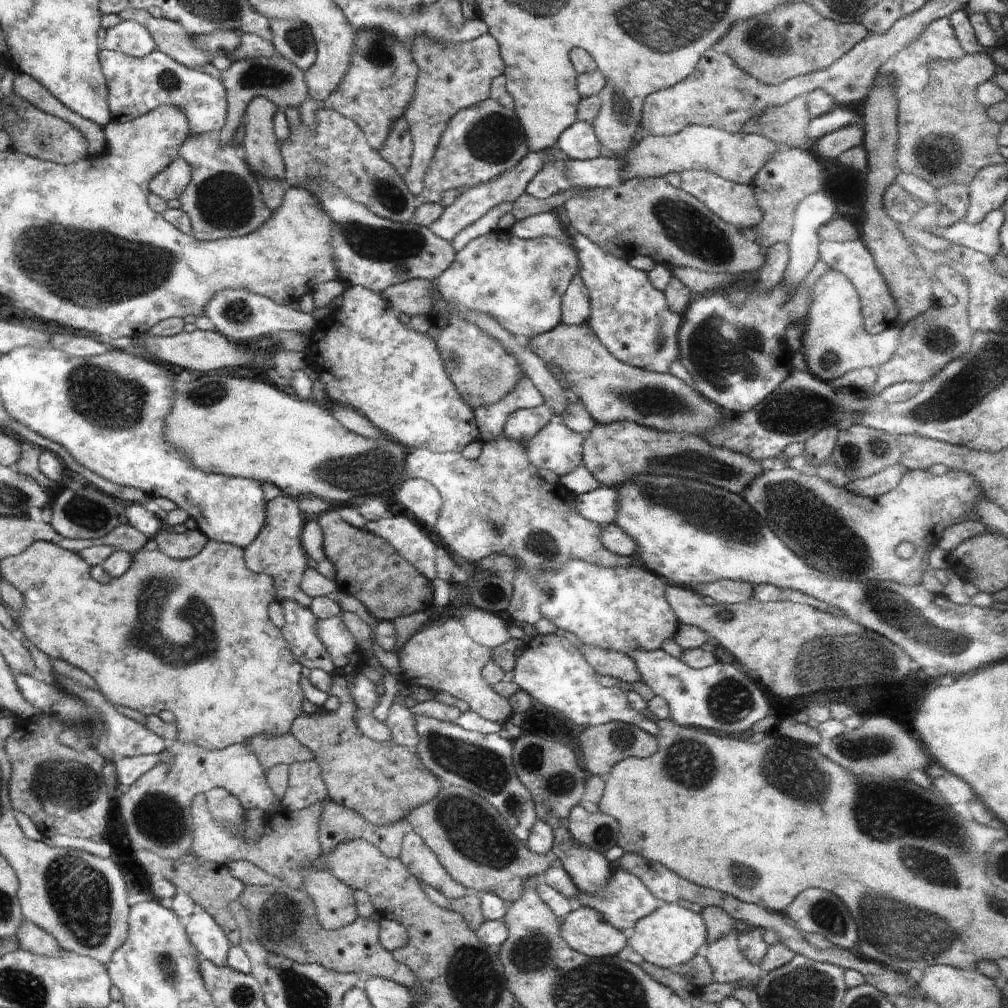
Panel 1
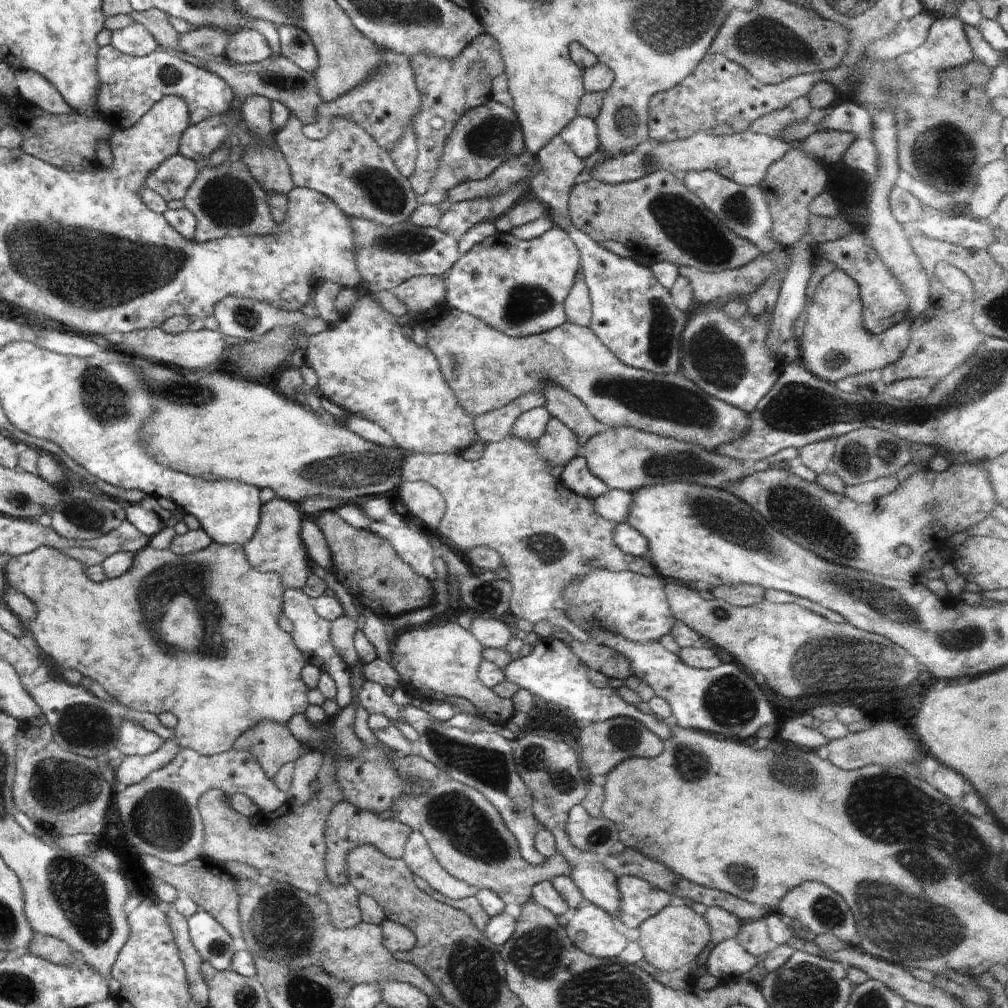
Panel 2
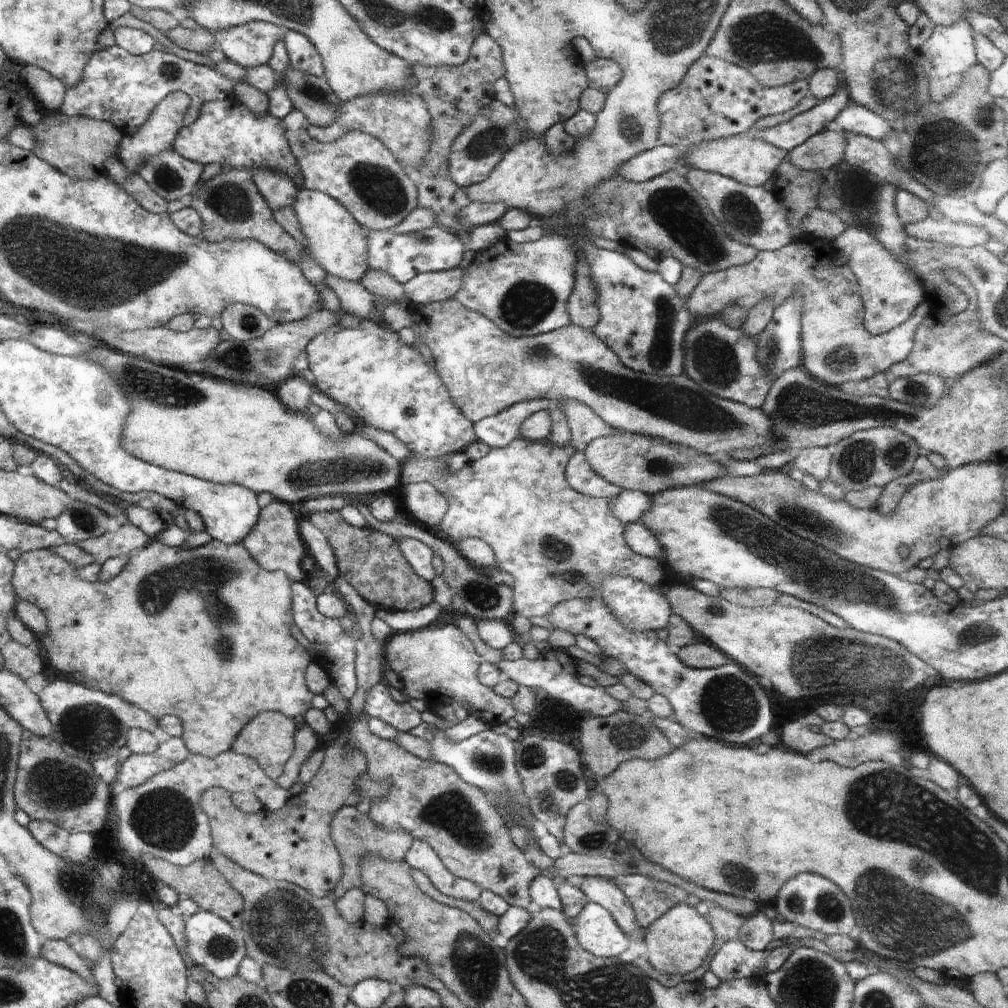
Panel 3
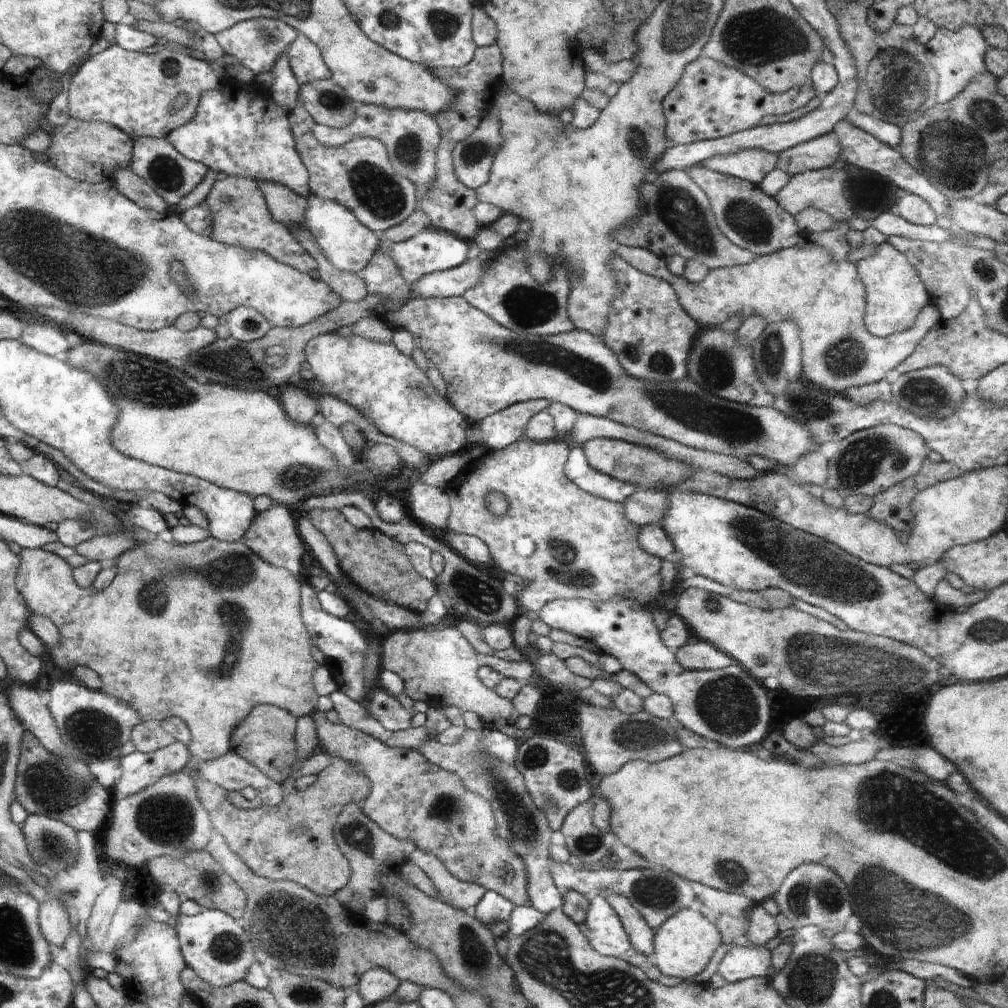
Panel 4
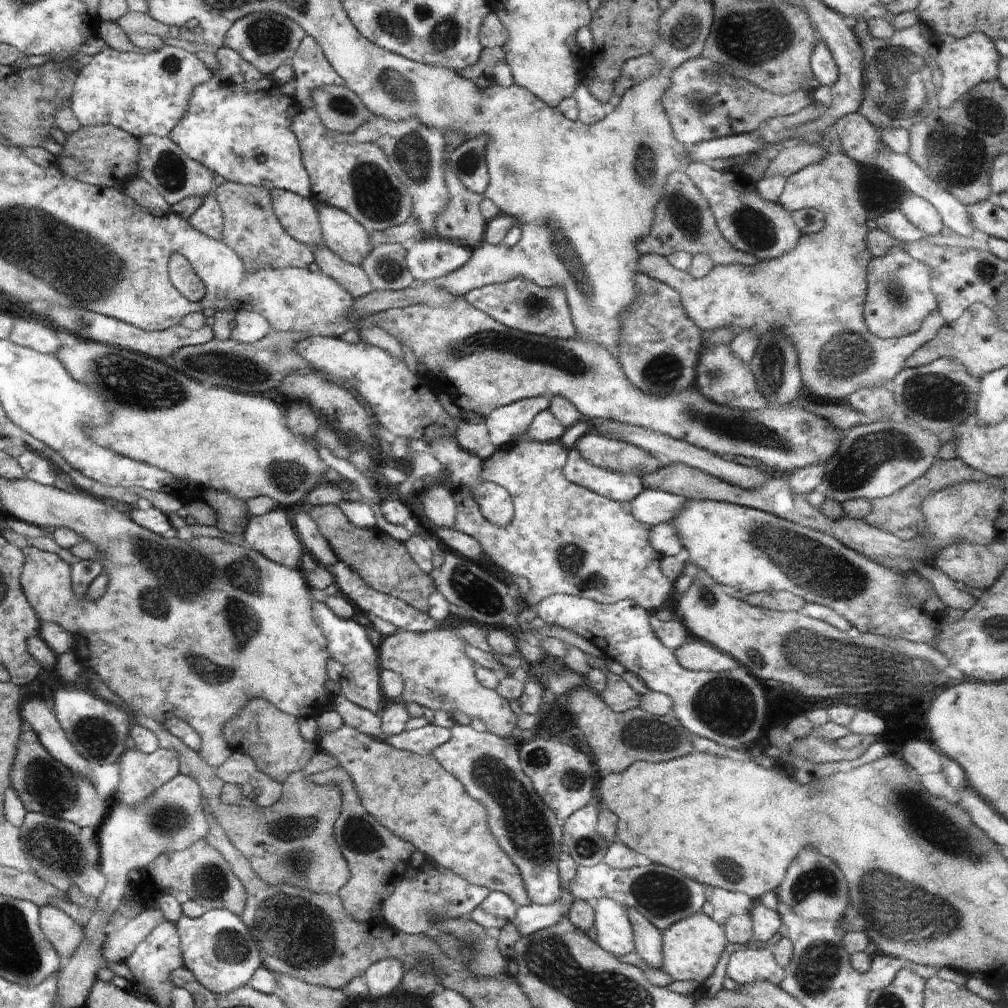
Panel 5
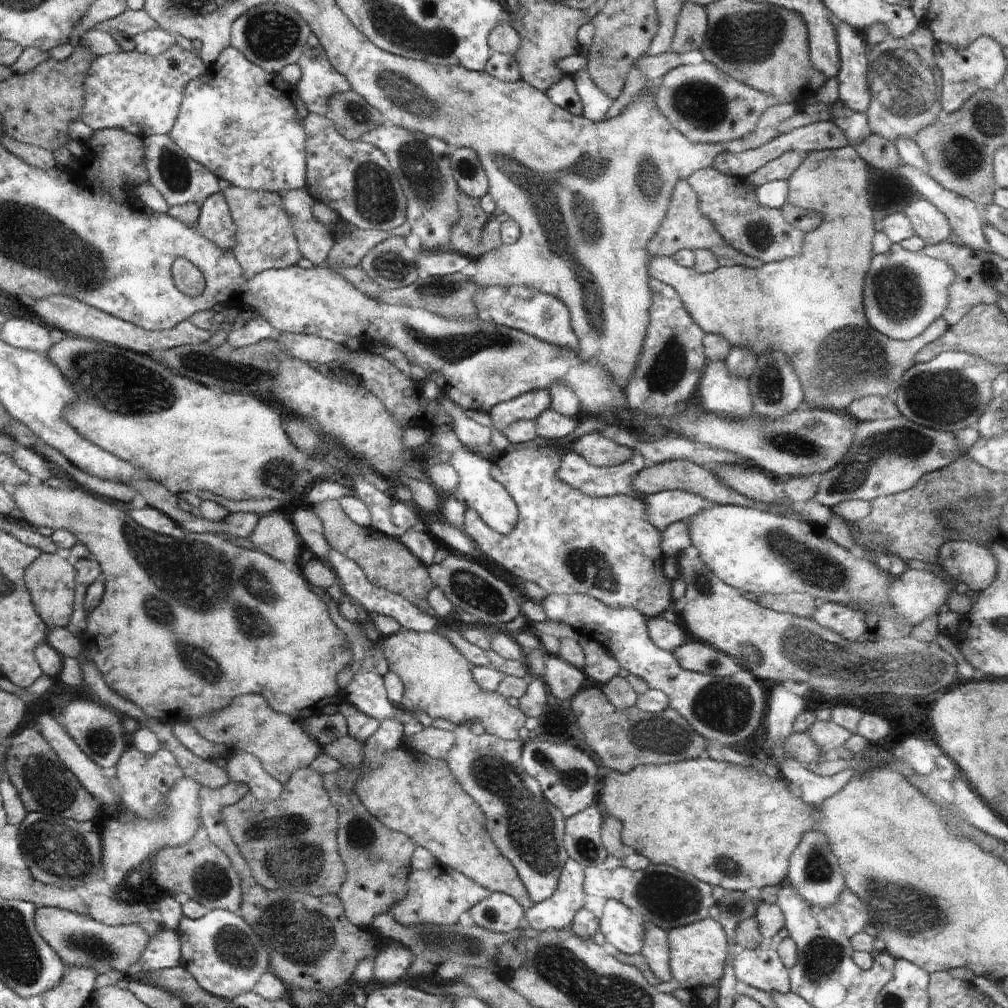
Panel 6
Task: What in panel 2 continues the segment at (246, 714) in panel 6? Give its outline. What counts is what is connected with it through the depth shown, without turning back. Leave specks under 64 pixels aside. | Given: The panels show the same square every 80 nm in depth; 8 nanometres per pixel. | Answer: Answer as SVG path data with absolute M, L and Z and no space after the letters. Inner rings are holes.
M271 720L244 732L233 748L252 753L271 779L284 763L304 754L304 746L294 738L288 725Z

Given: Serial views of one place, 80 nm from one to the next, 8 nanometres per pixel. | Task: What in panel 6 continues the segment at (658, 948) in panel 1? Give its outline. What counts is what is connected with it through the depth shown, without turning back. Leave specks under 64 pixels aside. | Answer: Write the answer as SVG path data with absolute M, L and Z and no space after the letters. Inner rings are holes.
M710 916L704 920L670 929L669 955L673 977L686 989L709 987L722 978L727 956L727 936L721 924Z

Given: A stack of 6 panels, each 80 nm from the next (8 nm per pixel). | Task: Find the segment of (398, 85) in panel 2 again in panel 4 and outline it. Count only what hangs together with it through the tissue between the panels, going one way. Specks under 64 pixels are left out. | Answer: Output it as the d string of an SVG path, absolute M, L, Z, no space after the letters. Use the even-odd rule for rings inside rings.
M364 105L357 110L355 119L341 129L324 125L313 128L314 136L323 145L341 147L352 139L368 137L378 139L388 149L393 167L418 188L418 203L422 202L435 187L437 179L436 154L441 144L441 129L430 114L402 109L390 110L380 105Z

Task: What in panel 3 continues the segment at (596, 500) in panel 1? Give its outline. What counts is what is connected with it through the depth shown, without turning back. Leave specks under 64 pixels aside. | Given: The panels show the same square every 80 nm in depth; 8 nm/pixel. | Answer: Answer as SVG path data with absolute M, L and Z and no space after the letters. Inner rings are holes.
M624 489L615 499L610 501L613 506L611 511L624 523L640 523L645 515L653 508L653 498L648 493Z

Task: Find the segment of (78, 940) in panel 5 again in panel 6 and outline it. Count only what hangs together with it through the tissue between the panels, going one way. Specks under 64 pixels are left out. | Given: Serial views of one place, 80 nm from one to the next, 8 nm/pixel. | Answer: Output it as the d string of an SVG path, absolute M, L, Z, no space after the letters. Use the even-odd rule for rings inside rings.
M60 907L36 908L35 924L38 934L54 948L68 968L90 967L98 975L119 970L127 978L132 976L128 973L142 964L142 953L154 938L148 929L140 927L141 924L102 924L92 915L82 916Z

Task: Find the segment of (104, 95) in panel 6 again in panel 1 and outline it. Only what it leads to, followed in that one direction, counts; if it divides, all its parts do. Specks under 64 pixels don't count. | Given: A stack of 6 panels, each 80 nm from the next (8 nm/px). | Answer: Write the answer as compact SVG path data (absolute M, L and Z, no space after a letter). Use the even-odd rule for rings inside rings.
M102 49L101 68L108 82L108 105L112 120L127 123L162 105L180 107L189 121L190 134L218 133L228 118L227 90L224 82L202 70L191 69L162 51L133 57L120 51Z

